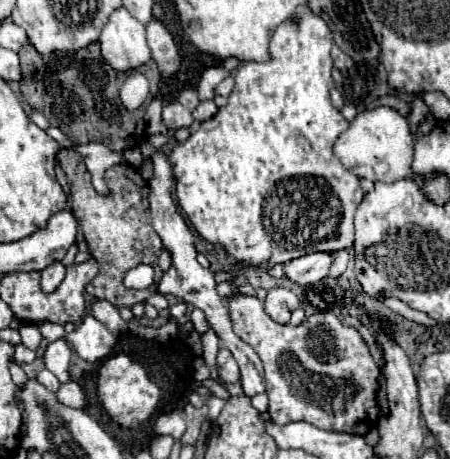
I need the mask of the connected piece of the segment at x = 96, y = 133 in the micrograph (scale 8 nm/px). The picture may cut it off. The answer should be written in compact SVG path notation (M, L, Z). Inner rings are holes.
M26 43L20 51L20 63L22 63L22 71L24 71L24 79L20 83L22 93L26 97L26 101L30 103L30 107L34 111L40 111L52 127L62 129L76 145L80 143L90 143L90 141L100 141L106 143L110 149L114 151L126 151L132 147L138 147L142 137L144 137L144 109L146 105L142 105L138 111L128 111L118 97L118 89L124 83L124 73L114 71L102 57L100 53L100 43L92 43L84 49L78 51L56 51L50 57L40 55L32 43Z

